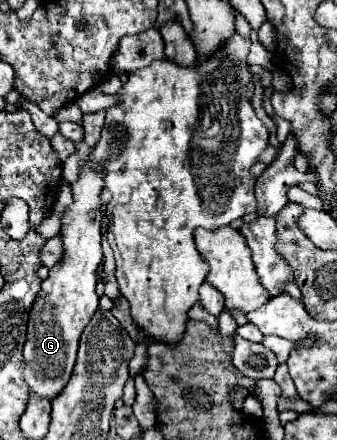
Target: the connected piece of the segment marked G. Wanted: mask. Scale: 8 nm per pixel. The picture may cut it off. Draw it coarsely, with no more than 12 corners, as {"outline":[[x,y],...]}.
{"outline":[[87,159],[41,283],[25,383],[53,401],[99,307],[101,169]]}

